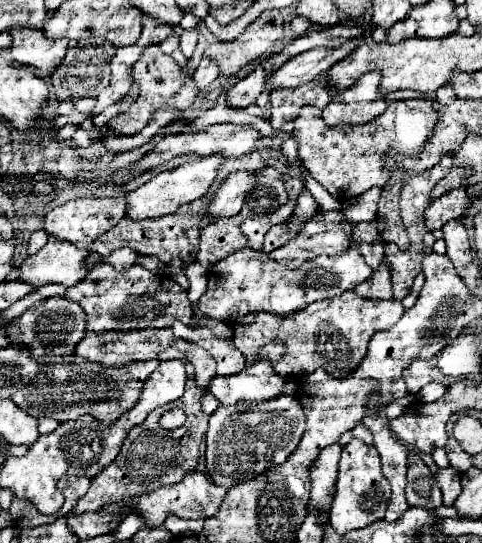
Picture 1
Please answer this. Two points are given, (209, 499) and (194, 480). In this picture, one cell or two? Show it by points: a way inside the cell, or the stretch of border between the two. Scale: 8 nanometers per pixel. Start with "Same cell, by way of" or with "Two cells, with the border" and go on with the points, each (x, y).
Same cell, by way of (198, 491)

